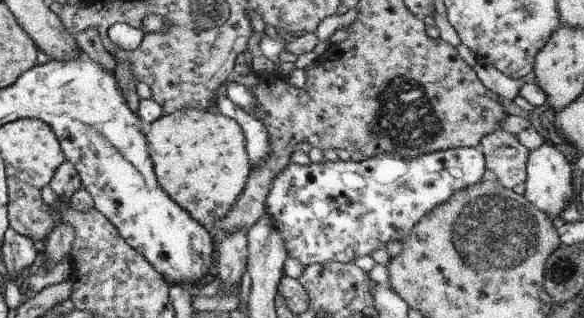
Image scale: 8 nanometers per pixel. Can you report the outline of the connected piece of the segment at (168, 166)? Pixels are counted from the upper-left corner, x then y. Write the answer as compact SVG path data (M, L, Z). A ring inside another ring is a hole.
M192 108L179 109L169 114L161 115L156 121L145 126L145 142L147 145L147 152L152 162L153 172L156 176L158 185L164 190L164 193L175 202L179 208L182 208L193 220L196 220L201 226L213 231L213 224L216 220L223 218L226 212L233 206L235 199L239 196L239 193L243 190L247 175L250 171L249 157L245 152L245 141L240 126L234 120L227 118L225 115L212 110L195 110Z

